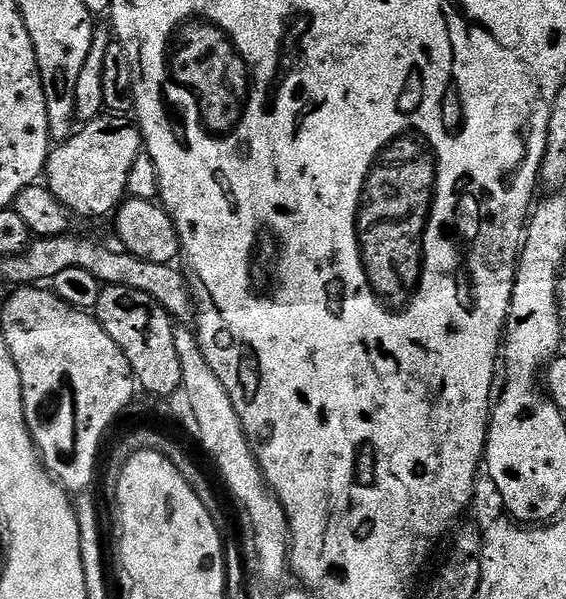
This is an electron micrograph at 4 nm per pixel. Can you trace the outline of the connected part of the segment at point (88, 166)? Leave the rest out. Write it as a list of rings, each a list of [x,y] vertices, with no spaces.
[[[100,114],[48,152],[46,187],[67,207],[72,217],[110,217],[126,197],[129,172],[142,150],[143,137],[136,123],[121,114]]]

